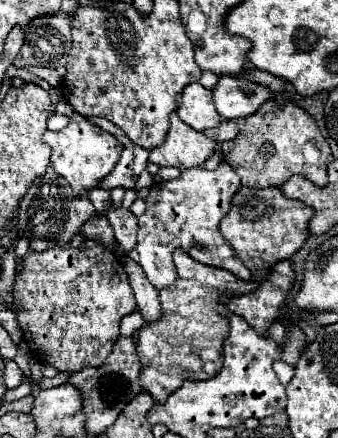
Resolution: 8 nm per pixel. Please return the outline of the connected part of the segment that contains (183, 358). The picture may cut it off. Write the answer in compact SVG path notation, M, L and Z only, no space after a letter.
M175 249L173 253L173 261L177 263L177 279L171 287L161 289L161 317L153 323L145 323L135 335L135 345L137 345L137 355L141 361L141 373L139 373L139 381L143 391L147 391L157 403L165 403L167 397L181 387L181 383L185 379L209 379L211 375L215 375L221 369L221 345L223 339L229 331L229 321L219 315L217 311L217 297L219 293L249 293L255 289L255 285L259 283L245 283L239 281L233 273L225 271L225 269L217 269L217 267L209 267L203 265L199 261L193 261L193 257L189 257L185 251Z

